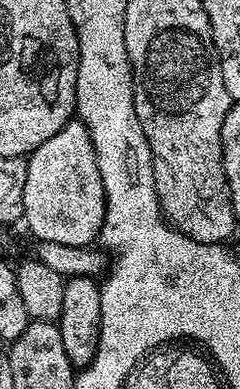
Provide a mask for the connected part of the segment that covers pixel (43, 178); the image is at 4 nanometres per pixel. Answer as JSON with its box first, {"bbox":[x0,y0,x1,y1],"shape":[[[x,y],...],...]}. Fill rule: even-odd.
{"bbox":[24,119,106,245],"shape":[[[71,119],[52,139],[44,139],[44,143],[29,154],[26,165],[24,225],[40,241],[90,245],[106,218],[106,196],[88,127],[81,119]]]}

